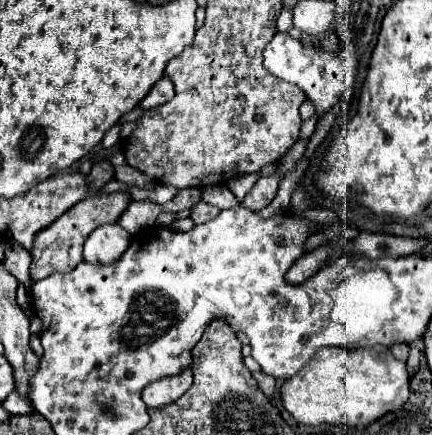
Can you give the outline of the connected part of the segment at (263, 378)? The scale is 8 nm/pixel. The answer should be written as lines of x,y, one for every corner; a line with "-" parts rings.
254,372
252,374
254,378
256,378
256,382
258,382
258,386
260,386
260,390
272,400
272,396
274,396
274,384
276,384
276,380
272,378
272,376
268,376
268,374
264,374
264,372

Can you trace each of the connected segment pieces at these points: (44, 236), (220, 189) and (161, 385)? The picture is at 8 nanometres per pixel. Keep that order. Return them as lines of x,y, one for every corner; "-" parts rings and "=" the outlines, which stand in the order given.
128,192
92,196
86,200
80,200
68,212
64,212
56,222
44,228
34,240
34,248
32,248
32,264
30,264
32,282
42,280
54,272
72,272
76,264
82,262
82,244
88,238
88,234
102,224
116,224
120,214
128,208
128,204
130,204
=
206,186
206,188
202,188
202,200
208,202
208,204
214,204
220,210
232,208
232,206
238,204
234,194
226,186
=
192,368
172,378
160,378
144,388
144,402
148,408
160,408
178,400
192,386

